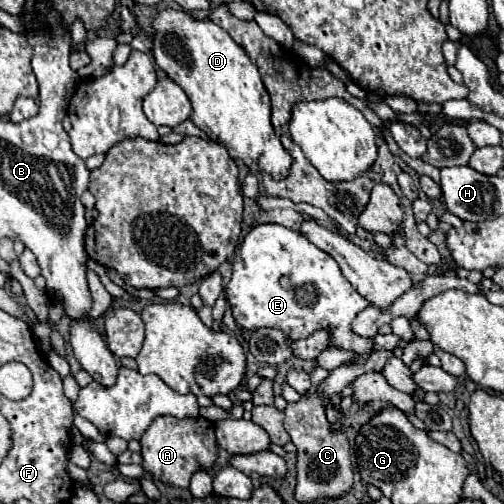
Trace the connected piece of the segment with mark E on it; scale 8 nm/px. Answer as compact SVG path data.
M261 223L255 225L243 239L237 257L233 259L233 277L225 287L227 302L233 309L235 321L245 329L261 329L261 327L279 327L293 341L309 337L315 329L331 331L331 347L353 349L359 353L355 363L363 363L371 353L371 339L363 339L351 331L353 317L369 307L369 301L363 299L351 283L343 277L337 261L327 257L319 247L315 247L307 237L295 233L277 223Z

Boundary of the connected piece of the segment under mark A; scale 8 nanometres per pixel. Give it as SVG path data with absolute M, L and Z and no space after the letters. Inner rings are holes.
M171 415L157 417L151 427L141 437L141 455L145 471L169 485L189 487L191 475L199 469L209 469L215 463L215 427L205 417L197 419L177 419Z

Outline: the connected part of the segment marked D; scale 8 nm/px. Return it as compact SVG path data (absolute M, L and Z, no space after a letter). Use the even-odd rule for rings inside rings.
M161 11L157 13L155 21L153 21L155 33L153 33L153 59L155 63L187 93L191 105L193 105L193 113L191 113L191 121L209 135L209 139L221 143L223 147L227 147L229 155L233 159L241 159L253 173L269 173L273 179L281 181L289 175L289 169L293 165L293 157L289 155L289 151L281 145L279 137L273 131L271 125L271 101L269 101L269 93L259 77L257 67L251 63L251 59L247 57L247 53L243 51L241 45L237 45L231 35L221 29L219 25L215 25L213 21L197 21L191 15L183 13L183 11Z

